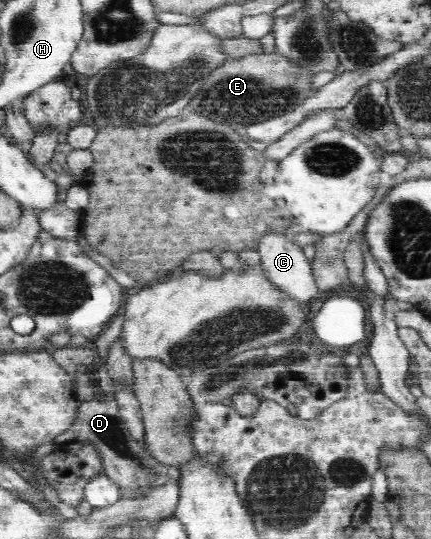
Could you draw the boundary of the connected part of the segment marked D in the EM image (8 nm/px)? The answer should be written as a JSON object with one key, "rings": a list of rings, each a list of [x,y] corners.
{"rings":[[[111,397],[111,401],[81,401],[79,400],[79,409],[77,409],[77,419],[74,421],[71,429],[69,431],[65,431],[65,433],[61,433],[55,439],[56,443],[63,444],[65,442],[74,442],[77,440],[79,443],[89,443],[93,444],[98,451],[98,455],[101,456],[101,461],[103,464],[102,474],[105,476],[109,476],[121,489],[123,492],[123,498],[137,498],[137,494],[135,491],[141,487],[141,485],[146,485],[146,487],[159,487],[159,485],[165,485],[165,483],[176,483],[178,482],[179,476],[181,472],[179,472],[178,467],[169,467],[164,463],[161,463],[158,459],[155,459],[147,450],[143,450],[143,446],[131,436],[131,432],[129,431],[129,427],[125,423],[124,418],[120,414],[117,405],[115,405],[115,401],[113,401],[113,397]]]}

